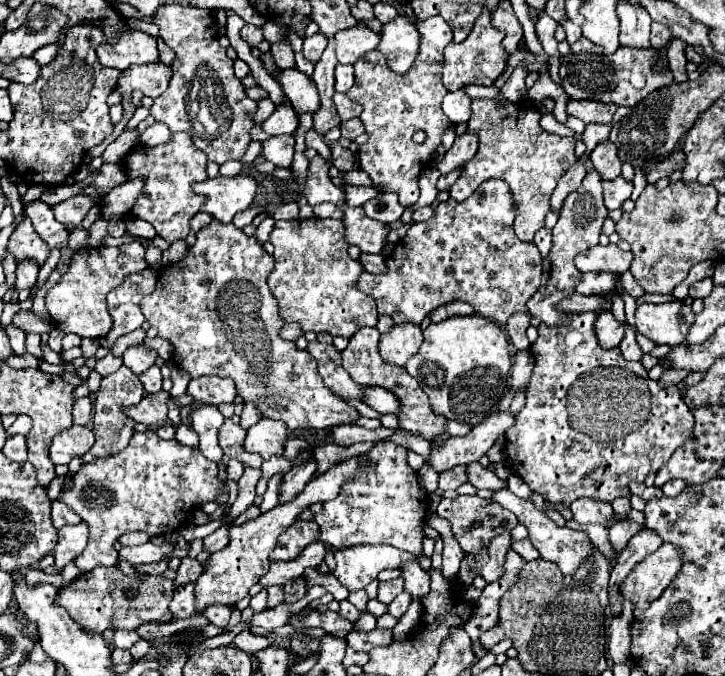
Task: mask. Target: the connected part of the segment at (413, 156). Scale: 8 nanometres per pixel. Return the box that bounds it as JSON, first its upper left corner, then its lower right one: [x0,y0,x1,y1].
[346,16,452,208]

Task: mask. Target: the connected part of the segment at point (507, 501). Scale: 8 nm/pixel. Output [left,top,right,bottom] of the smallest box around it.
[494,490,590,576]

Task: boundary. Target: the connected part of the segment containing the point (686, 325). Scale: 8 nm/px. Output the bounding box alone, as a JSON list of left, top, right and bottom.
[636,300,692,348]

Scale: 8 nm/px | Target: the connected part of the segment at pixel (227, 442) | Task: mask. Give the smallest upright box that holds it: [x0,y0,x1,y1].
[218,418,262,468]

